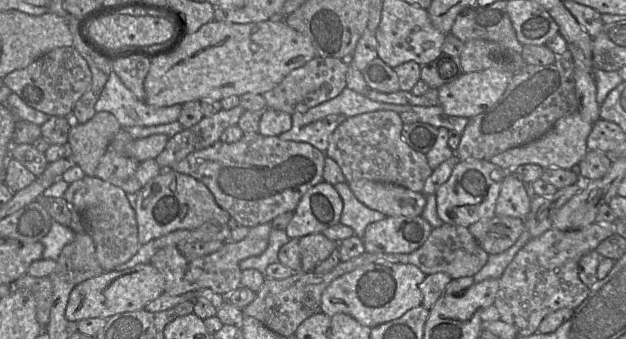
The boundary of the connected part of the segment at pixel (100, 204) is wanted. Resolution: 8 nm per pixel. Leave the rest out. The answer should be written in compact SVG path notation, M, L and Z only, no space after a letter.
M85 176L69 184L63 198L81 215L85 232L93 239L98 263L105 272L116 270L137 253L141 245L136 215L121 188L95 176Z

